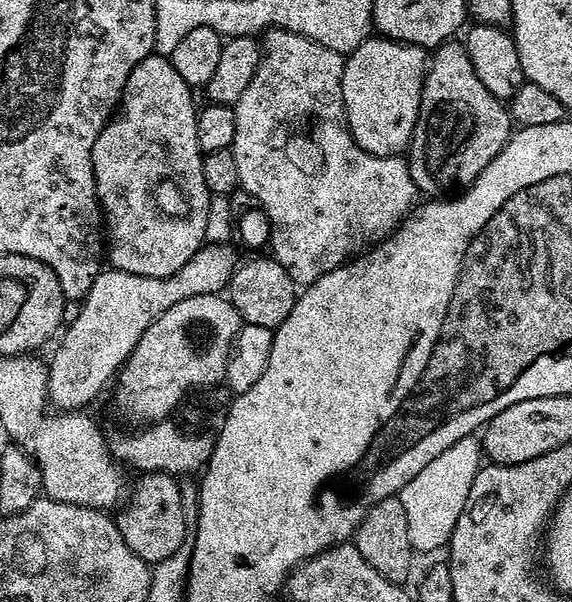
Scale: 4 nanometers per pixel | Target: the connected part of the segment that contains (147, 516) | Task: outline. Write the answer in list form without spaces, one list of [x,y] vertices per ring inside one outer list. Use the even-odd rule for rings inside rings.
[[[143,472],[140,475],[135,487],[132,490],[130,487],[127,507],[125,502],[118,511],[120,514],[117,514],[117,521],[125,544],[129,544],[129,548],[133,548],[133,552],[137,552],[141,560],[154,564],[181,548],[183,541],[189,537],[189,527],[183,518],[183,492],[180,483],[175,483],[178,481],[170,474]]]

